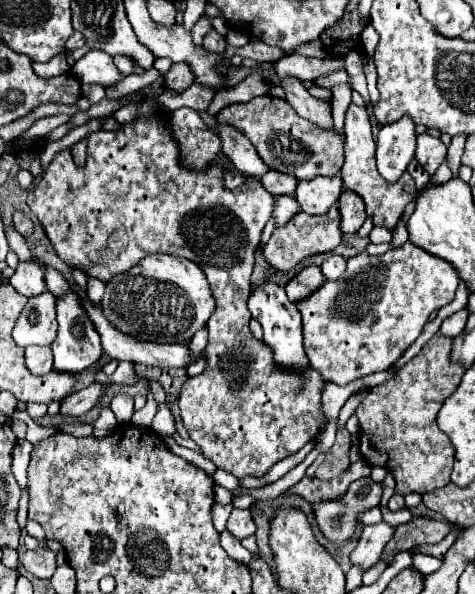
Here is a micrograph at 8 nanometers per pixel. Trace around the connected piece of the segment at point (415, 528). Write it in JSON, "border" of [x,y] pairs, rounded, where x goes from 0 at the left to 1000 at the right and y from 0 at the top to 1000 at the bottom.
{"border":[[[869,870],[861,880],[840,884],[832,894],[832,904],[815,914],[815,924],[806,924],[802,941],[823,951],[832,931],[857,928],[874,918],[895,918],[895,914],[924,914],[945,901],[945,880],[941,877],[916,877],[903,870]]]}

